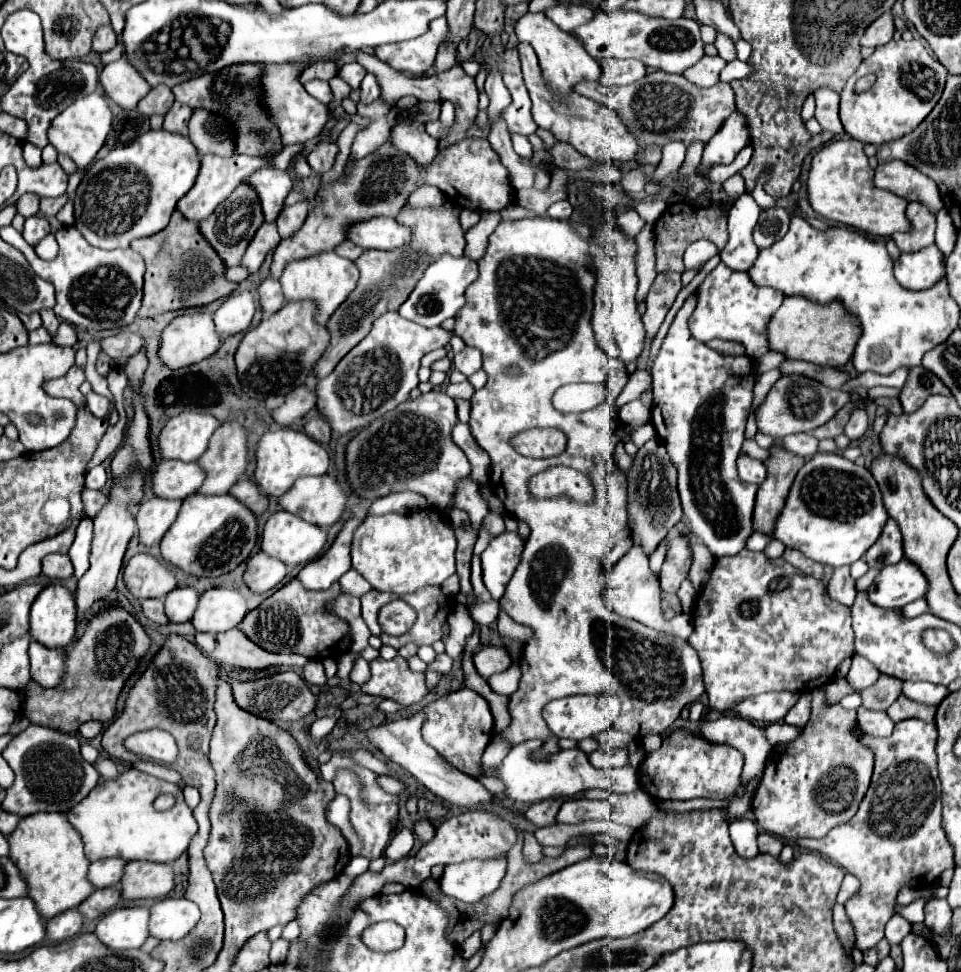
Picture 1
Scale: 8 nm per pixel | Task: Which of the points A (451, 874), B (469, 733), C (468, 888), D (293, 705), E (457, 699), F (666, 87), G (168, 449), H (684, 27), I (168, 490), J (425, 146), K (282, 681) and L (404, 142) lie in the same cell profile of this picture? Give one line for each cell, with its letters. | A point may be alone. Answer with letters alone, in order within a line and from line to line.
A C
B E
D K
F
G
H
I
J L

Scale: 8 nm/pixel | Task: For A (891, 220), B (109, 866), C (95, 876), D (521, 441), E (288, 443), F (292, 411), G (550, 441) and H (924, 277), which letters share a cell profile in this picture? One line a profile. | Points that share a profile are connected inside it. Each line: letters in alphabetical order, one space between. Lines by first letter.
A
B C
D G
E
F
H

